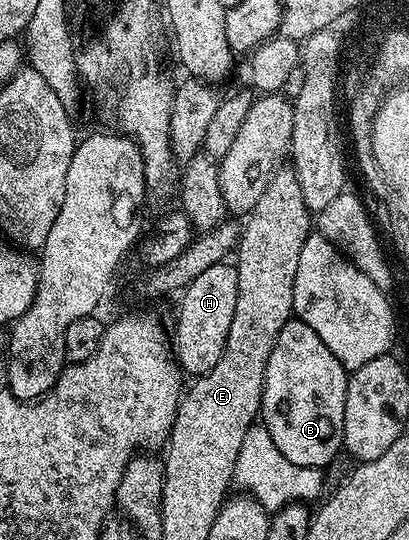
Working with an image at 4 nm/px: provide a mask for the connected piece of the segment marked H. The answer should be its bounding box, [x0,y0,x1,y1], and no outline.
[171,262,239,378]

